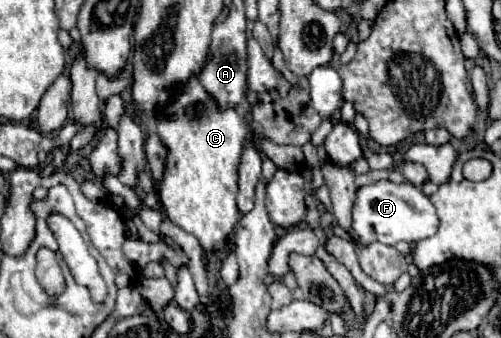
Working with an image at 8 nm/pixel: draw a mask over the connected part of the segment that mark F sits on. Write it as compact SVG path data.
M380 180L368 186L358 188L354 208L352 208L352 228L344 230L336 220L330 224L330 234L348 242L358 242L360 246L368 246L372 242L382 242L396 246L398 242L420 242L438 230L438 216L430 198L410 182L394 184L390 180Z

